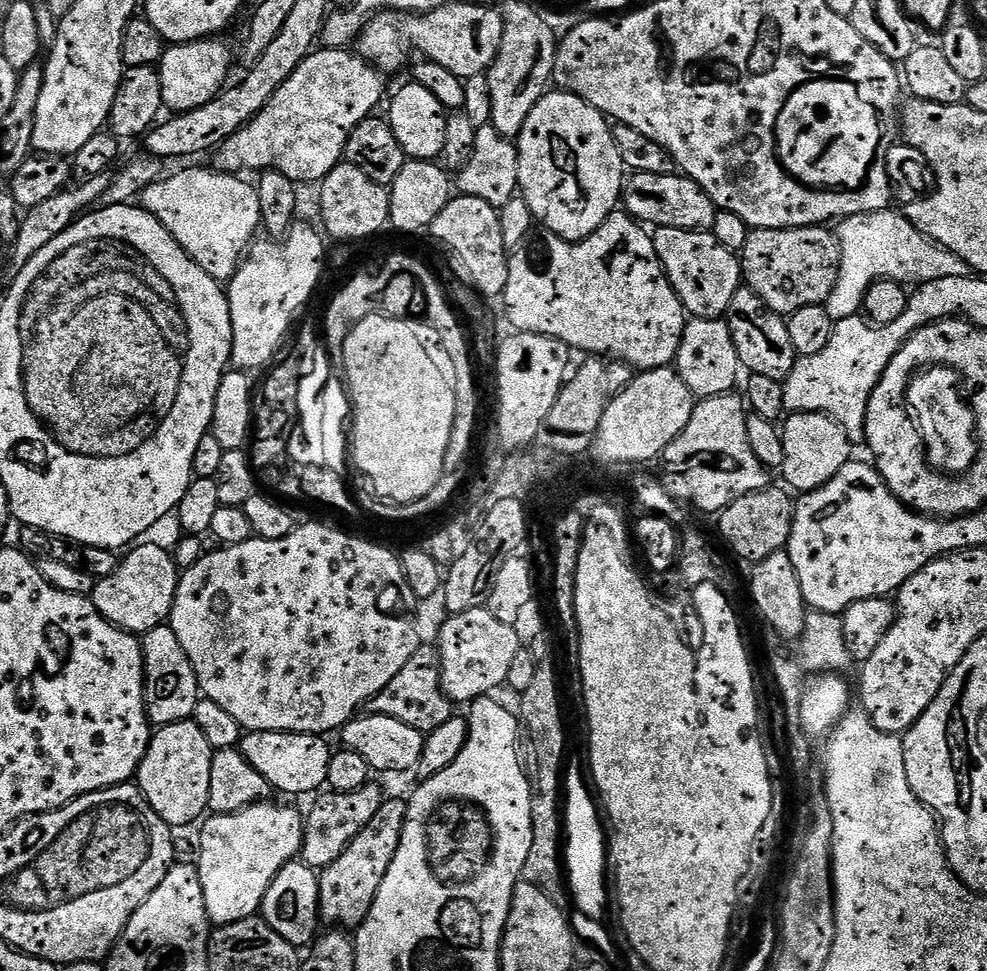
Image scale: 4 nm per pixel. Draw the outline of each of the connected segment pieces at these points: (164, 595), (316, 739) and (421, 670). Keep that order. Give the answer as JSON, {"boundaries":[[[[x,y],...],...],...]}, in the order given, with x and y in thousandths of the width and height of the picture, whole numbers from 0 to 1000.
{"boundaries":[[[[150,558],[139,559],[133,566],[127,567],[116,588],[110,593],[100,594],[91,611],[93,623],[105,639],[135,653],[151,651],[167,642],[173,635],[178,615],[179,578],[176,573],[174,578],[173,571],[164,561],[146,559]]],[[[251,754],[244,761],[241,773],[281,817],[308,820],[329,811],[337,771],[328,762],[331,761],[314,754]]],[[[441,666],[422,667],[420,674],[395,698],[395,702],[383,715],[373,721],[372,732],[378,737],[403,739],[403,744],[411,744],[411,748],[419,748],[419,752],[431,756],[444,752],[448,744],[459,740],[459,722],[455,721],[446,706],[446,677]]]]}

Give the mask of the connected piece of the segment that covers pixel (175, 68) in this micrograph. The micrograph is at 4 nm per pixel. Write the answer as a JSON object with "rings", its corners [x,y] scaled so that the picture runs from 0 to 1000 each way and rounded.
{"rings":[[[223,39],[194,41],[167,48],[160,67],[166,111],[171,116],[179,117],[208,109],[228,93],[234,70],[235,54]]]}

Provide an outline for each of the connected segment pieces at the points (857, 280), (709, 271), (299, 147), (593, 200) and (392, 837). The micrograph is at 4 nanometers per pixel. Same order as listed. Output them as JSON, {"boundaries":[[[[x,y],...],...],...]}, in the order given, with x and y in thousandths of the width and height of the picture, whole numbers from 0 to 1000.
{"boundaries":[[[[908,216],[856,222],[850,231],[851,281],[841,307],[834,314],[845,332],[866,325],[872,320],[873,306],[886,288],[909,288],[917,295],[931,295],[950,286],[982,283],[982,274],[975,270],[975,266],[953,251],[939,247],[923,231],[919,221],[912,219],[911,222]]],[[[665,235],[661,248],[681,298],[693,312],[694,322],[710,330],[733,326],[740,315],[740,307],[752,296],[752,273],[747,261],[727,249],[720,238]]],[[[325,48],[323,53],[314,53],[296,78],[282,89],[267,111],[222,150],[224,174],[235,179],[242,178],[244,176],[242,173],[279,175],[296,186],[314,188],[328,185],[330,179],[334,179],[334,175],[338,175],[341,169],[349,165],[349,151],[355,134],[363,130],[363,126],[374,123],[380,116],[377,114],[384,109],[385,102],[386,107],[390,102],[390,79],[374,69],[360,53],[353,49]]],[[[555,93],[537,113],[522,145],[525,165],[525,198],[537,212],[540,223],[552,236],[581,249],[592,247],[625,217],[634,184],[632,164],[620,141],[620,132],[611,115],[598,109],[581,95]]],[[[390,823],[383,838],[371,847],[369,854],[358,863],[344,880],[322,898],[322,943],[332,954],[341,947],[349,958],[360,958],[373,943],[375,933],[387,910],[387,904],[403,875],[403,867],[409,850],[410,825]]]]}

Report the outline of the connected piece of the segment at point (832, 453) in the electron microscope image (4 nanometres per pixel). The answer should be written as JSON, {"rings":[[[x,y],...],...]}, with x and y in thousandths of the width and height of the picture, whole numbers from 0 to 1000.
{"rings":[[[803,424],[793,434],[792,448],[794,450],[793,497],[799,504],[807,503],[807,508],[814,509],[832,503],[853,480],[864,473],[864,454],[859,452],[857,443],[849,439],[840,428],[832,424]]]}

